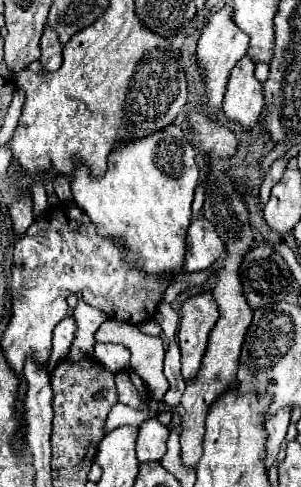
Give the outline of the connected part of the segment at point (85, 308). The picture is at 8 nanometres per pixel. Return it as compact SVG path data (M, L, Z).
M79 298L72 317L76 321L77 341L72 343L68 359L78 361L78 359L84 359L84 357L90 357L94 353L94 334L102 325L102 321L108 319L108 315Z

